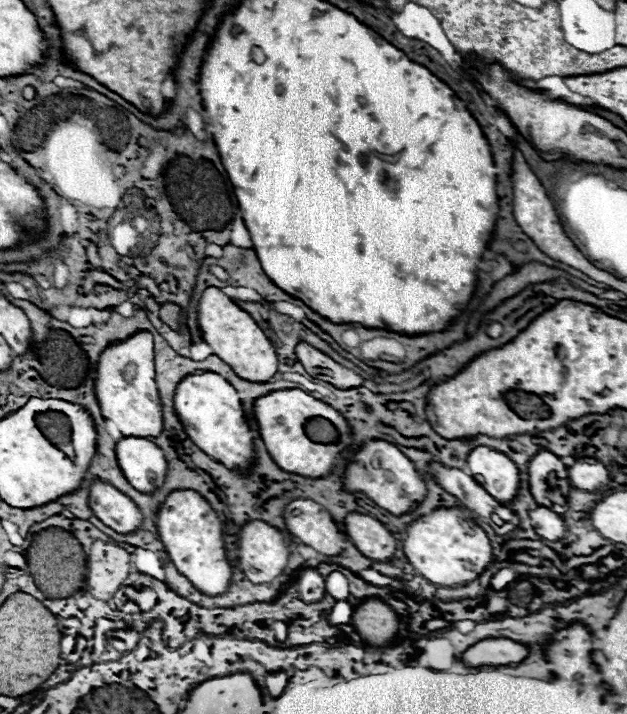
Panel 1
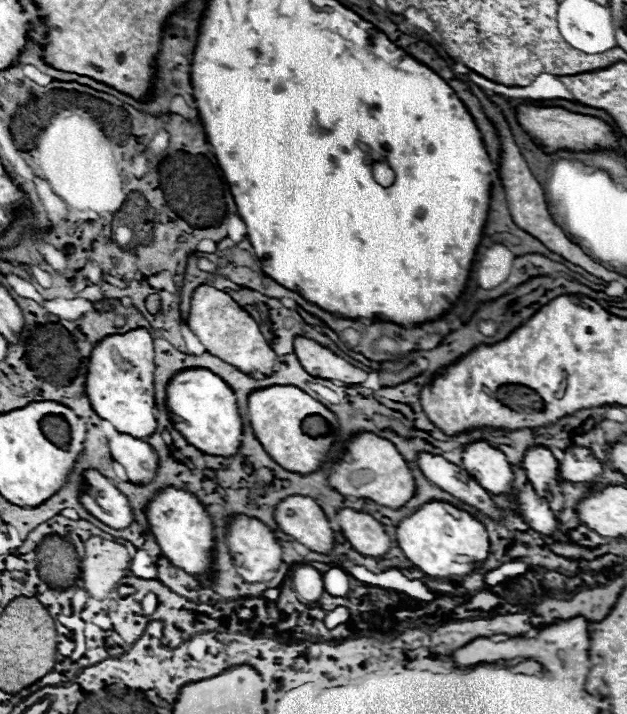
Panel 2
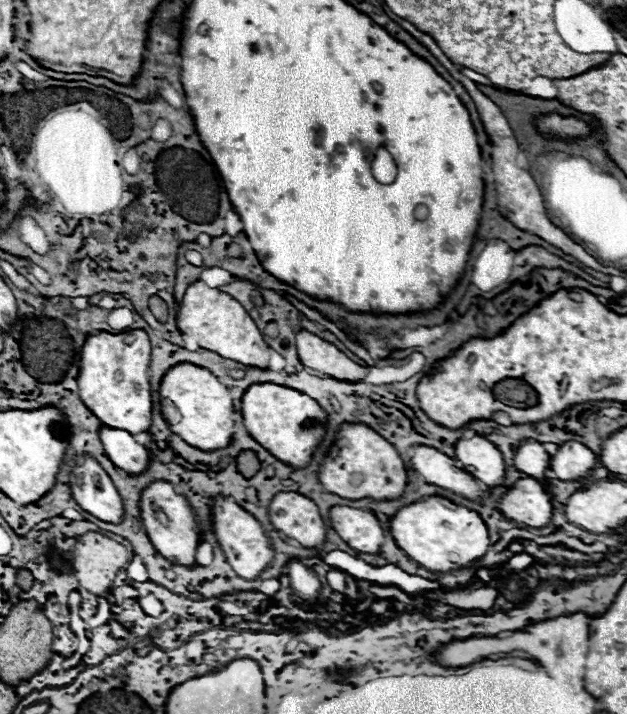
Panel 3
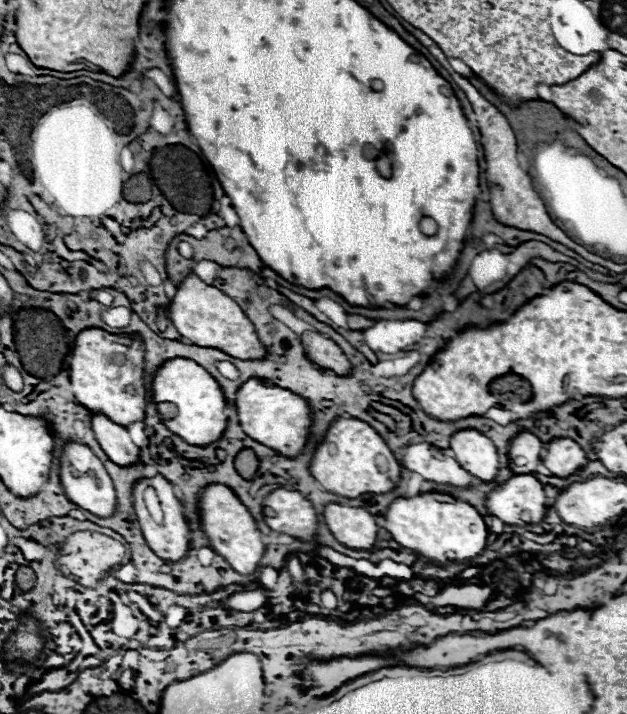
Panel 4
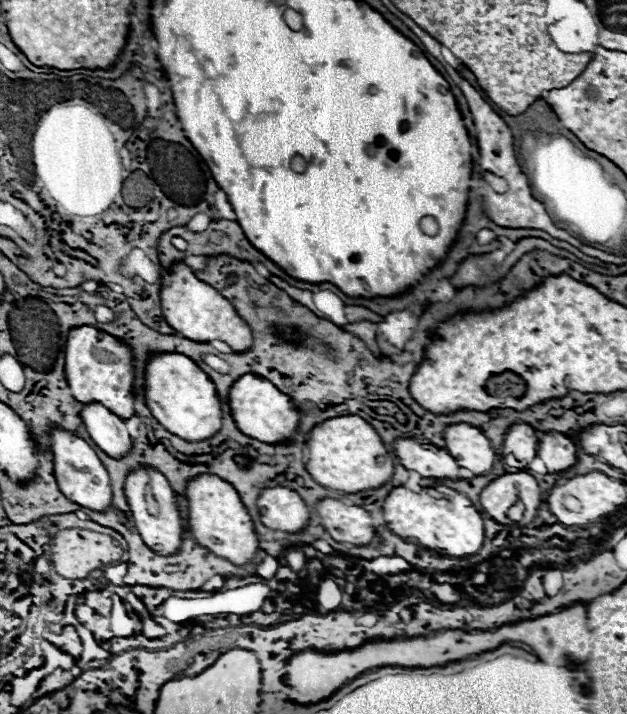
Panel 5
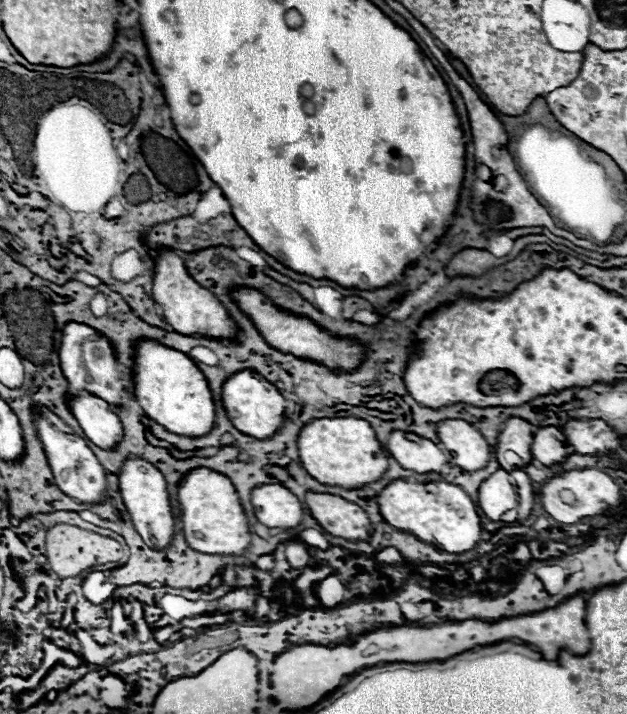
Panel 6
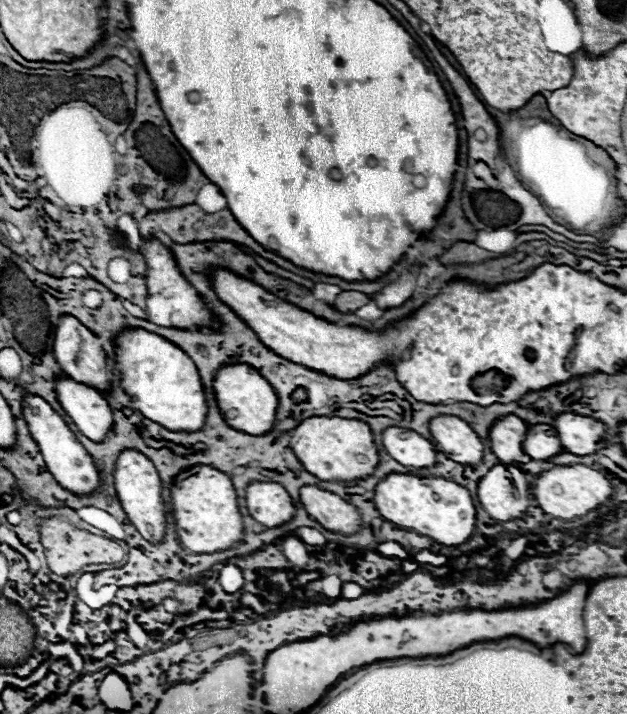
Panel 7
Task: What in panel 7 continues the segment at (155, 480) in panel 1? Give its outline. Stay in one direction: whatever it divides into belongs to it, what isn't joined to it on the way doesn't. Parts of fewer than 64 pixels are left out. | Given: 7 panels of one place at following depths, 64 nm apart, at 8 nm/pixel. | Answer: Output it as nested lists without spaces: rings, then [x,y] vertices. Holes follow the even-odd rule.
[[[64,376],[56,384],[56,394],[66,414],[86,438],[92,442],[102,442],[112,432],[112,410],[94,388],[72,382],[68,376]]]

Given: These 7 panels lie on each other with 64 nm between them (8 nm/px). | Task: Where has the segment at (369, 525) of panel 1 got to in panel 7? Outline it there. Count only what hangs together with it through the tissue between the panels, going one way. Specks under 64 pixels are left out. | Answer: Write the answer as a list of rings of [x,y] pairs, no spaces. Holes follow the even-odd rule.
[[[304,486],[300,490],[300,502],[304,504],[308,516],[330,532],[356,534],[362,528],[362,516],[356,506],[348,504],[338,494],[316,486]]]

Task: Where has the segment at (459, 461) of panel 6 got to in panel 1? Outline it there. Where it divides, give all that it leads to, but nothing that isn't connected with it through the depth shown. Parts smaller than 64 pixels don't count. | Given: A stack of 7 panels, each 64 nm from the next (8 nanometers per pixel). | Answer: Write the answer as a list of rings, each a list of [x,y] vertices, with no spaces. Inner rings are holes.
[[[474,448],[468,456],[466,472],[498,502],[510,502],[520,490],[518,466],[498,450]]]

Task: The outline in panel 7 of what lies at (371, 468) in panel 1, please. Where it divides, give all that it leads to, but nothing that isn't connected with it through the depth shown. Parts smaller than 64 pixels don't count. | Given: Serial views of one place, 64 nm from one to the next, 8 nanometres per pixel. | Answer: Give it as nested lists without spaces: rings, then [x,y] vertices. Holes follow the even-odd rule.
[[[312,416],[296,426],[292,436],[292,450],[304,468],[324,482],[358,482],[374,474],[380,462],[370,426],[356,418]]]

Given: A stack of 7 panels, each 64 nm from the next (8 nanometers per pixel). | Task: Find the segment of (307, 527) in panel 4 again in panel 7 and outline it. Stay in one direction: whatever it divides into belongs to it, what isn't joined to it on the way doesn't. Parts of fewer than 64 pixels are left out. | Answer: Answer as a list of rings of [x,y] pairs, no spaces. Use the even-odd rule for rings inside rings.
[[[252,482],[246,488],[248,512],[266,528],[288,524],[294,518],[294,500],[274,482]]]

